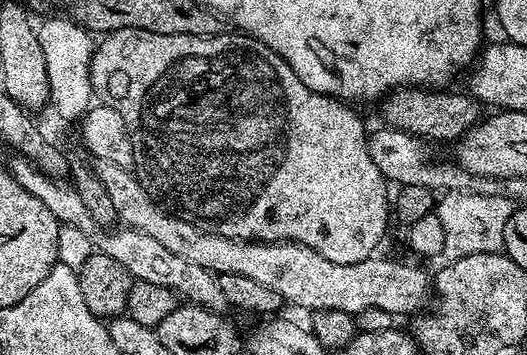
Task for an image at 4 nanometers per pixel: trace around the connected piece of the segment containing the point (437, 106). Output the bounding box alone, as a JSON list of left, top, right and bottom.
[380,87,483,144]

